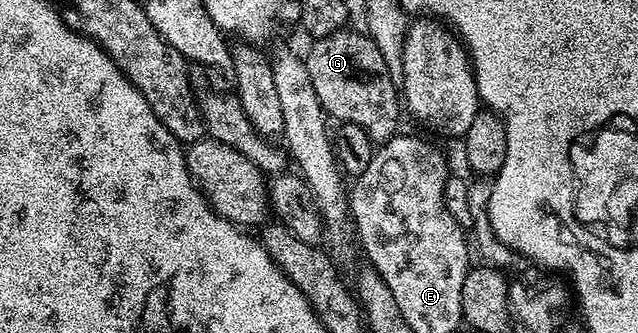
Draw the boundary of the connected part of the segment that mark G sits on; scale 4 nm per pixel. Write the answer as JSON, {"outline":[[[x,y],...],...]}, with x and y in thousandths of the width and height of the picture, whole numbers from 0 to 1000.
{"outline":[[[550,90],[524,93],[486,132],[487,156],[478,165],[484,234],[520,360],[563,375],[588,435],[605,429],[627,390],[622,252],[613,240],[603,180],[580,108],[567,90]]]}

